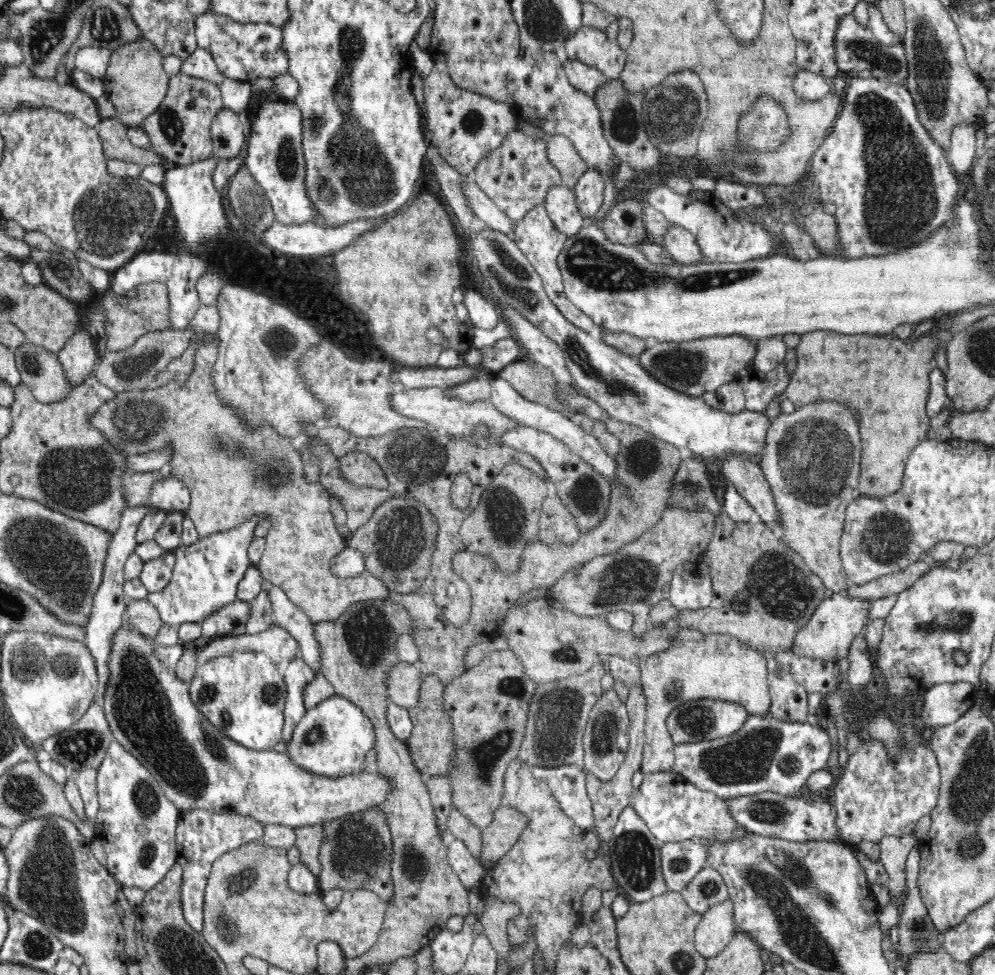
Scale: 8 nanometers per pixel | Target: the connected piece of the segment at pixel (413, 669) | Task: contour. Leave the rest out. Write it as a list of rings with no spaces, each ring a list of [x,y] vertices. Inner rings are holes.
[[[401,661],[388,672],[387,688],[389,700],[405,709],[414,708],[420,700],[423,675],[417,665]]]

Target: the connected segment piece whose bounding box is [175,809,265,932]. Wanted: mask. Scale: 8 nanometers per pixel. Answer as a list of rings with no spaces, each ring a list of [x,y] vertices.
[[[192,809],[179,816],[175,830],[178,858],[183,864],[183,890],[181,906],[183,916],[196,932],[202,932],[204,927],[205,891],[212,864],[226,852],[234,851],[243,844],[262,839],[264,824],[252,817],[234,813],[214,813],[204,809]]]

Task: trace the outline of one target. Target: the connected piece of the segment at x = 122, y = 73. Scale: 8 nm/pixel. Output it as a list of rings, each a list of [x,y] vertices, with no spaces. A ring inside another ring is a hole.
[[[144,36],[114,49],[106,74],[101,78],[107,96],[115,106],[114,118],[128,127],[141,127],[166,100],[169,74],[164,71],[163,55]]]

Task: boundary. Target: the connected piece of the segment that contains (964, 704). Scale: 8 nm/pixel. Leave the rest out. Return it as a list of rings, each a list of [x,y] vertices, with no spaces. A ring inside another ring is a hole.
[[[969,683],[934,685],[928,688],[923,697],[924,706],[921,719],[924,728],[938,728],[954,724],[964,712],[974,705],[976,691]]]

